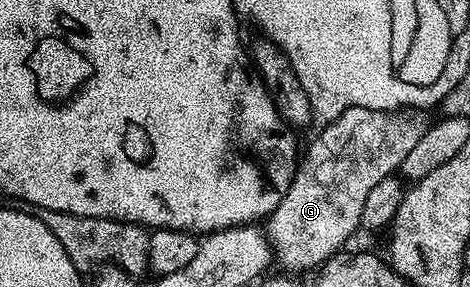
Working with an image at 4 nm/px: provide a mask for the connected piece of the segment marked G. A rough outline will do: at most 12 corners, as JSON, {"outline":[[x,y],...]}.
{"outline":[[342,111],[266,221],[281,270],[360,229],[366,195],[422,139],[420,113]]}

